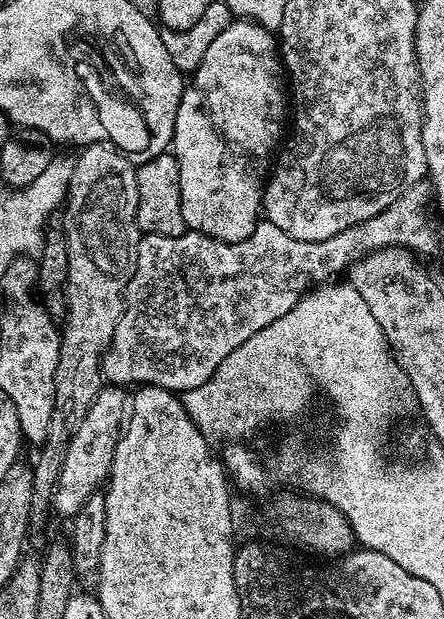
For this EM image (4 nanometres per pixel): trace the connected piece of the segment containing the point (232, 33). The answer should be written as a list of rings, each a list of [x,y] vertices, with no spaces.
[[[234,20],[230,22],[227,28],[223,28],[223,32],[219,32],[219,36],[215,36],[215,40],[211,40],[207,52],[203,55],[203,60],[199,60],[199,68],[192,71],[183,96],[179,100],[179,112],[175,116],[175,132],[171,143],[171,153],[179,164],[179,196],[183,208],[183,220],[190,231],[206,234],[224,242],[238,242],[239,240],[247,240],[247,236],[251,236],[251,232],[257,227],[259,215],[263,210],[263,191],[267,175],[271,170],[271,159],[283,138],[281,125],[284,122],[286,125],[287,86],[283,81],[283,63],[279,57],[279,42],[274,31],[254,21]]]

